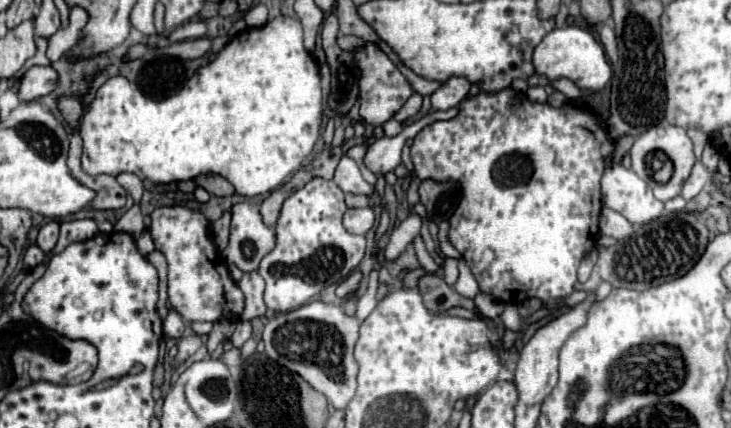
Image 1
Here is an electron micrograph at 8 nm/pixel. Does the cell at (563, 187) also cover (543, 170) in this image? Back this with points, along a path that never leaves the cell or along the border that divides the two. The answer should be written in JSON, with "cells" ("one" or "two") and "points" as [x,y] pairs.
{"cells":"one","points":[[560,192]]}

